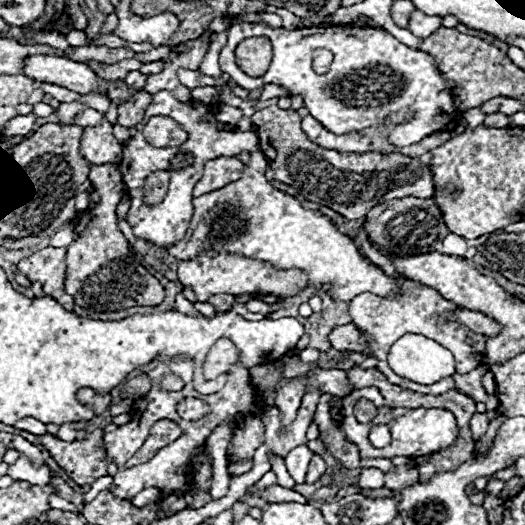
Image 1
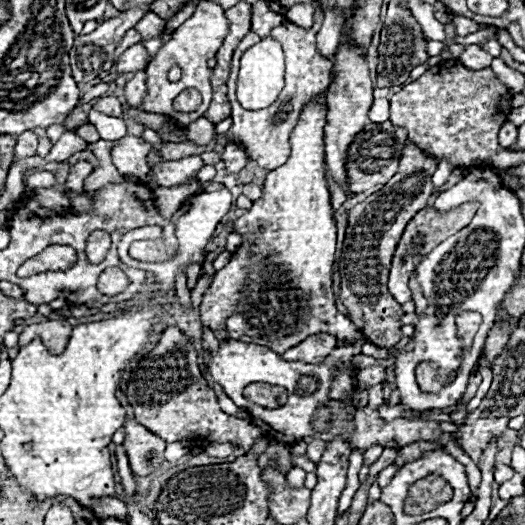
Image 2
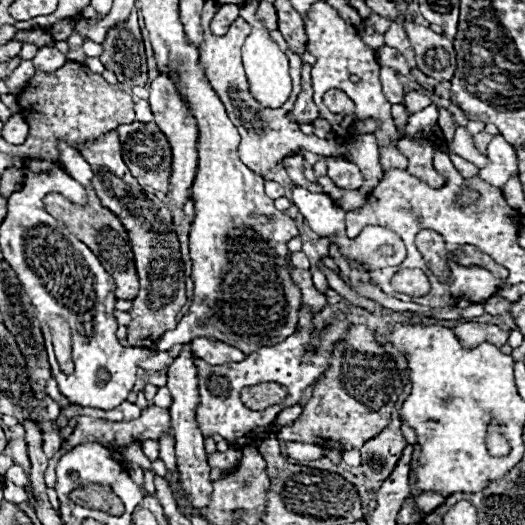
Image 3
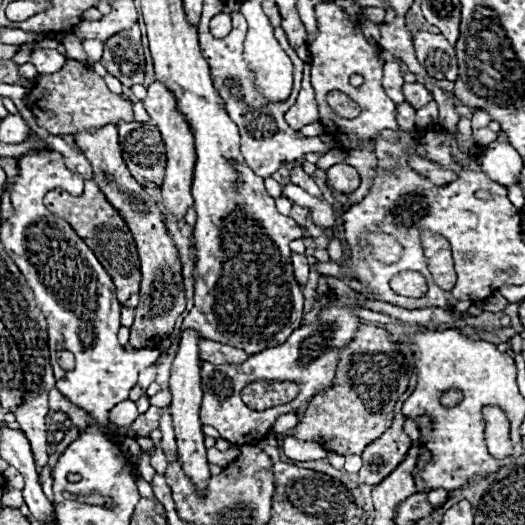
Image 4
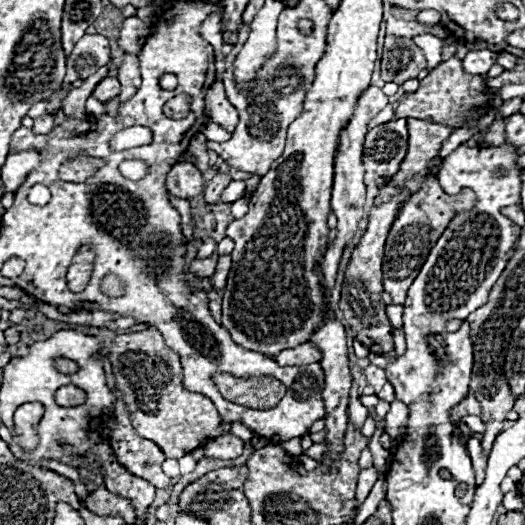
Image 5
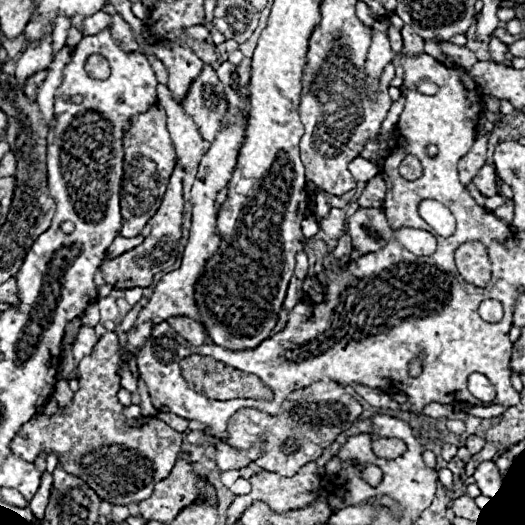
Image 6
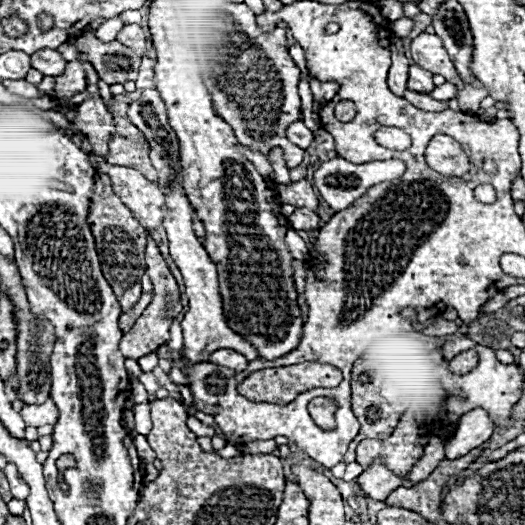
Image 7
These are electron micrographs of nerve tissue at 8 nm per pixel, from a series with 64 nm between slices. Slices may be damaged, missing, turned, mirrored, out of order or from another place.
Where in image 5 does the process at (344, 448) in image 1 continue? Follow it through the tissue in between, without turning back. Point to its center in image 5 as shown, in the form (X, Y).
(128, 76)

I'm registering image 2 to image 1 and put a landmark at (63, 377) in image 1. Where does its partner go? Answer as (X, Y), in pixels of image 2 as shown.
(60, 373)

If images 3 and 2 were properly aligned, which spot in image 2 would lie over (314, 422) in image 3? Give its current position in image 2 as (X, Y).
(210, 422)

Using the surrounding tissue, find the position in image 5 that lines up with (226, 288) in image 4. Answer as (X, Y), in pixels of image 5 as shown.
(298, 288)

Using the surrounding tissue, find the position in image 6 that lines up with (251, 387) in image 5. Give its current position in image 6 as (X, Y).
(212, 377)

